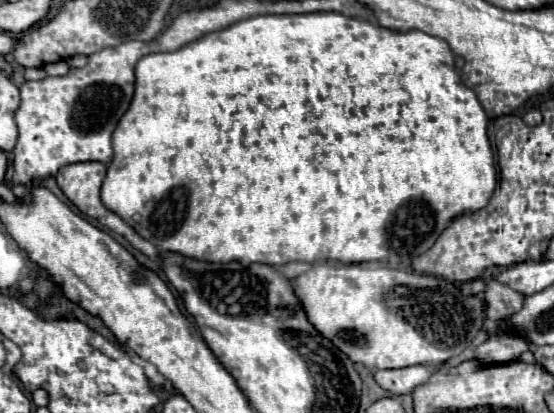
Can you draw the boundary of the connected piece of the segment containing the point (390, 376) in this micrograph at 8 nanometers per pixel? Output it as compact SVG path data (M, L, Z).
M412 365L404 369L376 371L374 379L382 389L394 395L404 395L404 393L412 393L416 387L426 383L430 375L432 375L432 369L428 369L426 365Z

